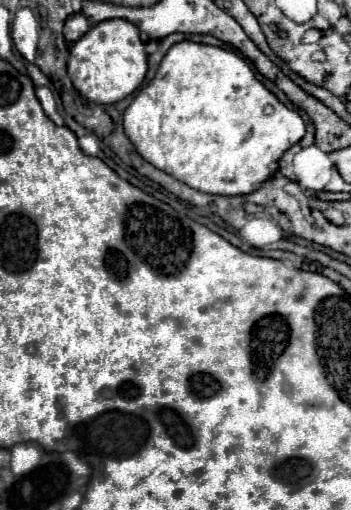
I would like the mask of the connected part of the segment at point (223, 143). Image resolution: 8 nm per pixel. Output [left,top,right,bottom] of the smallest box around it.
[124,40,306,196]

